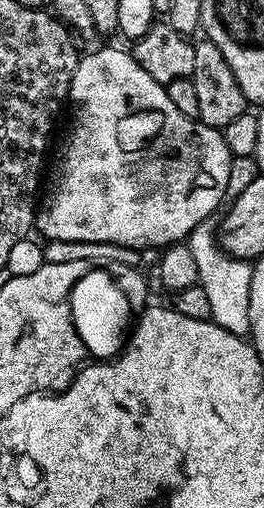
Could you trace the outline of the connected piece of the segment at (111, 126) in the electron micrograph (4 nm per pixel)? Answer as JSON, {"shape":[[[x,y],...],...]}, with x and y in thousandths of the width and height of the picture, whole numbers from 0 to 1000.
{"shape":[[[413,91],[402,98],[352,98],[341,106],[311,104],[295,112],[292,132],[261,167],[261,193],[292,207],[292,219],[277,224],[277,258],[265,260],[261,274],[246,280],[246,297],[216,319],[216,344],[205,346],[186,376],[174,382],[167,376],[163,396],[133,415],[133,453],[136,459],[159,461],[152,463],[159,470],[205,476],[386,476],[436,486],[477,484],[511,496],[534,496],[561,484],[621,488],[652,484],[663,476],[701,476],[746,441],[818,419],[811,415],[856,388],[852,378],[886,309],[860,291],[848,262],[826,250],[788,248],[750,234],[693,228],[693,220],[678,220],[663,205],[648,205],[625,169],[572,157],[572,150],[557,150],[557,142],[527,134],[527,126],[485,96],[439,98],[436,93]]]}

